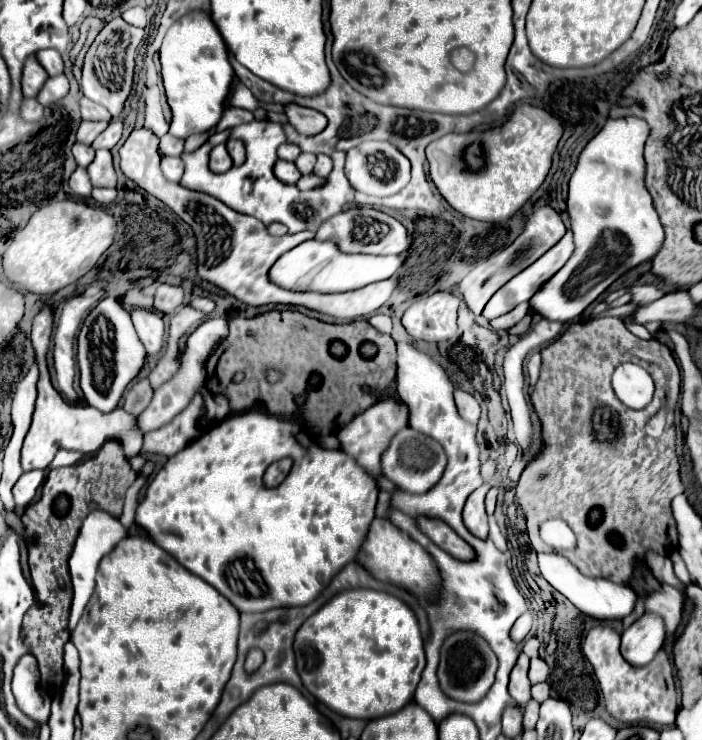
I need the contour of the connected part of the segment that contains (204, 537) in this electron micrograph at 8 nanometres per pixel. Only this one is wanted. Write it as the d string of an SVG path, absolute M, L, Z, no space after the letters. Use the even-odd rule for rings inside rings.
M262 412L228 416L180 454L168 458L138 504L136 524L184 568L226 596L240 614L310 604L332 576L354 560L374 518L378 482L350 456L322 448L304 430L302 424ZM280 458L292 458L290 476L276 488L264 488L264 468Z

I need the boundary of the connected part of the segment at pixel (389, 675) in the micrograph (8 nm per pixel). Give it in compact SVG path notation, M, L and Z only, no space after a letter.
M368 588L344 590L336 594L328 604L324 604L318 612L314 612L296 632L294 652L296 668L306 690L330 710L346 718L362 720L374 720L398 712L408 702L412 702L414 690L426 664L416 614L400 598Z

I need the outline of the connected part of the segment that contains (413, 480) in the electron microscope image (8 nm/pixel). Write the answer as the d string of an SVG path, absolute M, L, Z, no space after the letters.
M404 428L400 430L388 450L382 454L382 470L384 476L388 480L392 480L398 488L402 488L404 492L412 492L412 494L420 494L420 492L428 492L428 488L434 488L440 482L440 476L446 468L446 456L442 446L432 440L426 434L420 434L412 428Z

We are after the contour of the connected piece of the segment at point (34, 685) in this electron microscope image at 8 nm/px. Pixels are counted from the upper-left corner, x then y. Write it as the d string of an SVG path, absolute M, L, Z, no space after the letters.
M24 654L14 668L12 678L12 694L16 698L18 708L36 724L46 724L50 718L50 698L40 690L38 664L34 656Z

